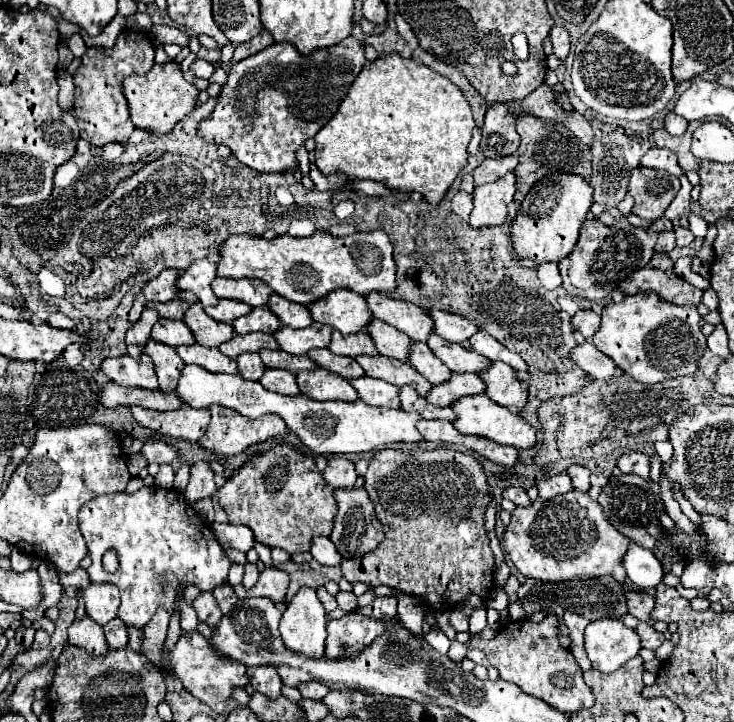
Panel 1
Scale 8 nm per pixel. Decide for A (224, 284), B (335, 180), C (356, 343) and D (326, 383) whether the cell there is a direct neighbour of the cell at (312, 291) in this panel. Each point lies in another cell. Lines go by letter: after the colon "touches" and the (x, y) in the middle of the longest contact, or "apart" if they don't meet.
A: touches (249, 277)
B: apart
C: apart
D: apart

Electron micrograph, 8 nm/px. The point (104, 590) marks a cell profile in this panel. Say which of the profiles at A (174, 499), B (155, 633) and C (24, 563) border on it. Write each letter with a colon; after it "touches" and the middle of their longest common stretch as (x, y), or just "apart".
A: touches (117, 590)
B: apart
C: apart

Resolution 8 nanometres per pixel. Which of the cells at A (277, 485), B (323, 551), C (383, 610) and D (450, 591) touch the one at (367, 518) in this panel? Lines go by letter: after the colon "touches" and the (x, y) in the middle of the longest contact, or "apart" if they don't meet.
A: touches (336, 512)
B: touches (335, 547)
C: apart
D: touches (380, 523)

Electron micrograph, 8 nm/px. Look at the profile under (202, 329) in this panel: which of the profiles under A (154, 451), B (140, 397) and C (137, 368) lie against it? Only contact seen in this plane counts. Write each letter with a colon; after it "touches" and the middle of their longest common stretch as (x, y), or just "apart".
A: apart
B: apart
C: apart

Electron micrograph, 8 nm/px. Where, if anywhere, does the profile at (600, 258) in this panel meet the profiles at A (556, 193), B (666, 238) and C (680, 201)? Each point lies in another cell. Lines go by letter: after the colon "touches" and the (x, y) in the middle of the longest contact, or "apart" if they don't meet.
A: touches (577, 240)
B: touches (657, 237)
C: touches (668, 220)

